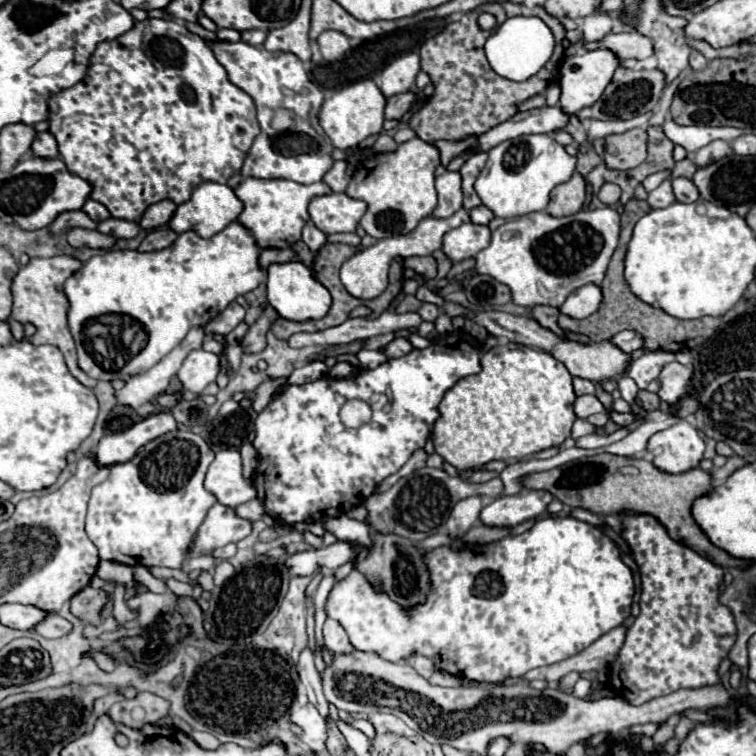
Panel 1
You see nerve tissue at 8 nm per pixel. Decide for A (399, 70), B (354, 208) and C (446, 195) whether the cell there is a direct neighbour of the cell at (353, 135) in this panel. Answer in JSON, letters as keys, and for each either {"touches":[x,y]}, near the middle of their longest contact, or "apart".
{"A":{"touches":[380,90]},"B":"apart","C":"apart"}

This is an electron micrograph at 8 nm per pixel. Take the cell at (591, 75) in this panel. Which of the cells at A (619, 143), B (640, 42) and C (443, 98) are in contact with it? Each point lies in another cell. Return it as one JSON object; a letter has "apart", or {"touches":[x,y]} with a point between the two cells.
{"A":"apart","B":{"touches":[605,47]},"C":{"touches":[559,67]}}

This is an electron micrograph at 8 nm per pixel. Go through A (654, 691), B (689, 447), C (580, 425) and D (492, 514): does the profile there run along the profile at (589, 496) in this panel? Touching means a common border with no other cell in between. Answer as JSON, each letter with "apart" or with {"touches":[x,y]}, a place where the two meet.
{"A":{"touches":[675,539]},"B":{"touches":[669,471]},"C":"apart","D":{"touches":[540,489]}}

